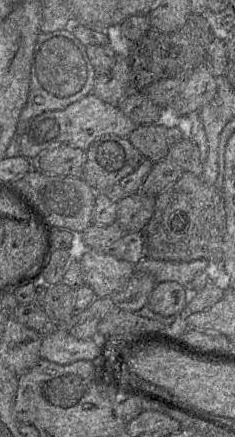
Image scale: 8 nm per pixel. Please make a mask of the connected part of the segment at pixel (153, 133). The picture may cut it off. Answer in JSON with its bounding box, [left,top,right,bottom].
[128,123,168,163]

